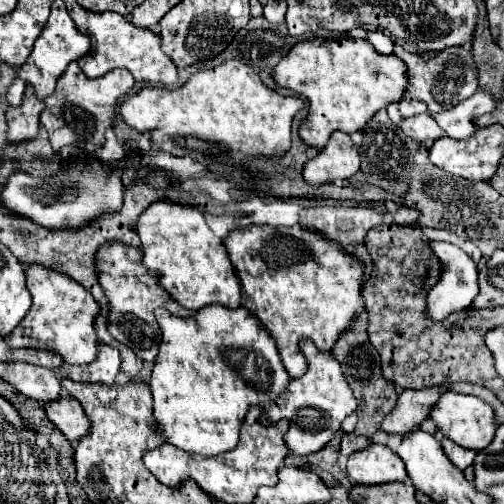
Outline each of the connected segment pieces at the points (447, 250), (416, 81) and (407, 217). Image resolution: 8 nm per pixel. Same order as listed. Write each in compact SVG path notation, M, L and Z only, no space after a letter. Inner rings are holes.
M430 241L430 247L434 249L434 253L438 253L442 263L446 263L446 269L444 269L440 281L428 293L428 315L432 319L440 321L440 319L446 319L450 313L464 311L472 305L474 297L478 295L478 267L462 249L454 247L450 243Z
M394 45L394 53L410 69L410 89L406 95L410 95L412 99L424 101L430 113L452 109L454 105L468 99L478 89L478 71L476 71L470 47L466 45L440 51L440 53L424 53L424 55L414 55L404 51L400 45Z
M386 201L384 207L386 207L386 211L392 213L394 223L398 223L398 225L412 225L418 217L418 211L410 209L410 207L404 207L404 205L396 205L392 201Z

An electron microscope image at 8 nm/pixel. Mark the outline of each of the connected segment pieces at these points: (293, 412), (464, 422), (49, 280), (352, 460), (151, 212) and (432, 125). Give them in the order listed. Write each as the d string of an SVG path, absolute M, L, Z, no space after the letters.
M302 339L300 349L310 363L306 375L302 375L300 379L292 379L286 393L282 393L282 397L278 397L278 401L274 401L274 405L266 409L266 415L270 413L276 419L288 419L290 421L290 429L286 433L288 449L296 455L310 455L320 451L334 439L334 435L340 431L342 421L356 411L358 401L352 395L344 379L342 367L338 361L334 361L332 353L318 351L310 339Z
M446 393L440 397L438 405L434 405L430 417L436 421L436 425L440 427L440 433L450 437L454 443L466 447L466 449L474 449L480 451L486 445L492 443L494 433L496 433L496 419L494 419L494 409L490 407L490 403L474 397L474 395L458 395L458 393Z
M30 265L26 269L26 283L34 303L14 333L4 339L8 347L46 349L60 353L70 365L90 365L98 355L100 343L94 331L94 319L100 313L100 305L94 297L82 289L82 285L74 285L70 277L62 277L62 273L42 269L40 265Z
M370 445L348 457L348 475L358 485L380 485L392 481L406 481L408 473L402 459L386 445Z
M170 199L156 201L138 221L144 265L160 273L160 285L186 309L198 311L206 305L238 309L242 289L220 237L208 227L204 213L192 205L178 205Z
M418 115L418 117L410 117L404 119L400 123L400 129L412 137L414 141L430 147L436 139L440 139L444 135L444 131L438 127L438 123L432 119L432 115Z

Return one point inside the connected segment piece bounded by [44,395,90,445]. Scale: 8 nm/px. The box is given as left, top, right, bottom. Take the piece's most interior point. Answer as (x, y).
(67, 414)

